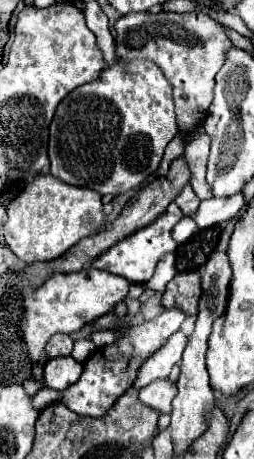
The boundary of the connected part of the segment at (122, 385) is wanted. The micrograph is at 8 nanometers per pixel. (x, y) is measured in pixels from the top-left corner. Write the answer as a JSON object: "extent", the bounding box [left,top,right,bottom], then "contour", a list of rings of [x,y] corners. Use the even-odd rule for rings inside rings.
{"extent":[33,308,187,416],"contour":[[[167,308],[163,314],[159,314],[157,318],[141,324],[141,326],[131,326],[131,330],[127,330],[121,340],[119,340],[119,346],[107,346],[103,348],[101,352],[95,352],[87,364],[85,364],[85,370],[83,370],[83,376],[79,378],[79,382],[71,384],[67,390],[59,392],[59,390],[49,390],[49,388],[41,388],[35,396],[33,396],[33,406],[43,410],[45,406],[49,406],[51,402],[63,402],[67,404],[73,412],[81,414],[81,416],[103,416],[111,406],[113,402],[133,384],[135,376],[137,376],[137,370],[139,366],[155,352],[163,346],[163,342],[179,330],[179,326],[185,322],[187,314],[179,308]],[[117,350],[117,358],[111,356],[113,352]]]}

